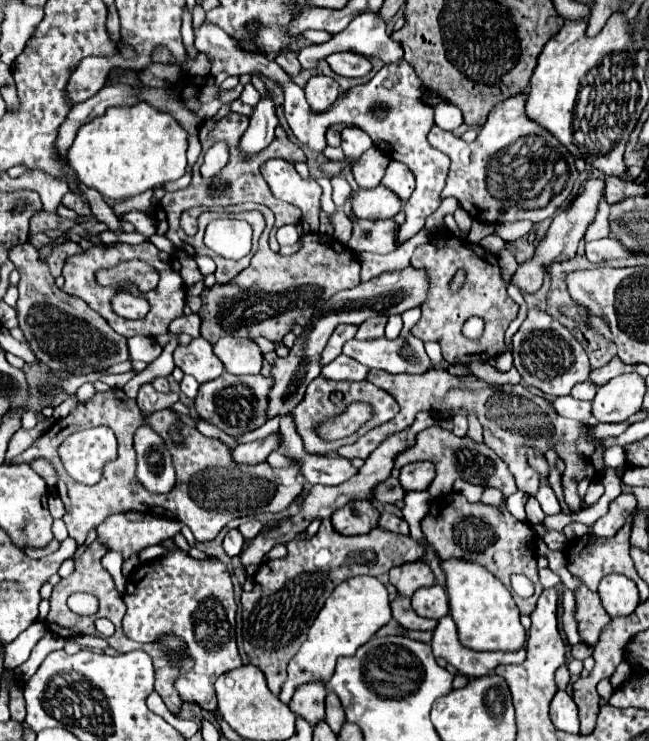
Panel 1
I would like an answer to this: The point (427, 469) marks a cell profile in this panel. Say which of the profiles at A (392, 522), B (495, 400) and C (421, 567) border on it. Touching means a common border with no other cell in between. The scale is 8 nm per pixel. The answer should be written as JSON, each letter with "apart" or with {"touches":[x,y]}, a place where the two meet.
{"A":"apart","B":"apart","C":"apart"}

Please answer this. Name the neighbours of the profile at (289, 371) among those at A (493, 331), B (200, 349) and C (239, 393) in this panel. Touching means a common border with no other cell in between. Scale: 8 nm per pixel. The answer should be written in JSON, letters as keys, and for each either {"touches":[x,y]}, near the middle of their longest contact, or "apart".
{"A":{"touches":[426,281]},"B":"apart","C":{"touches":[266,397]}}

